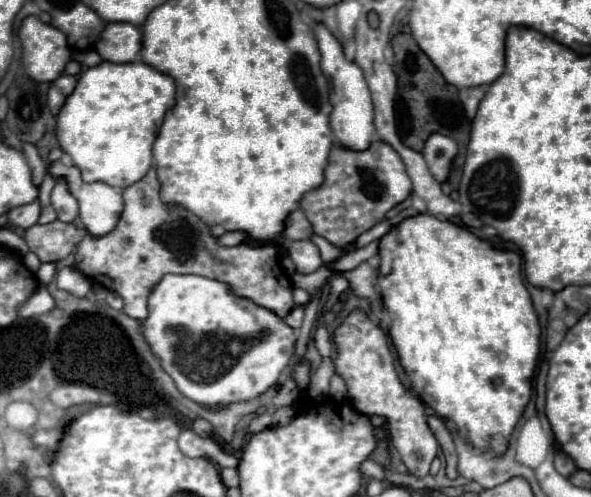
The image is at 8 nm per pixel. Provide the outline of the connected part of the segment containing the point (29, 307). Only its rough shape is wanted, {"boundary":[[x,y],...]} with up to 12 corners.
{"boundary":[[41,286],[25,304],[17,306],[21,318],[49,312],[55,306]]}

